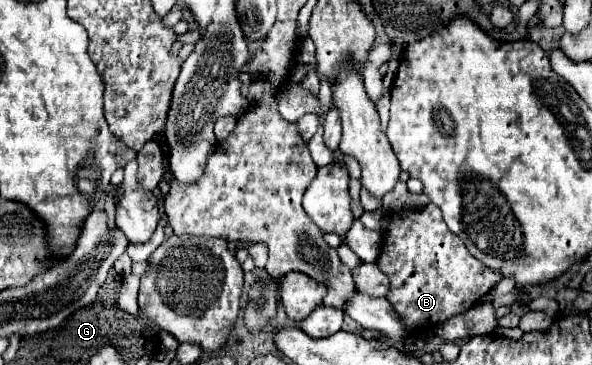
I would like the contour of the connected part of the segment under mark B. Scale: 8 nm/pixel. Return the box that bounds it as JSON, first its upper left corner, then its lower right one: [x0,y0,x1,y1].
[377,203,501,327]

